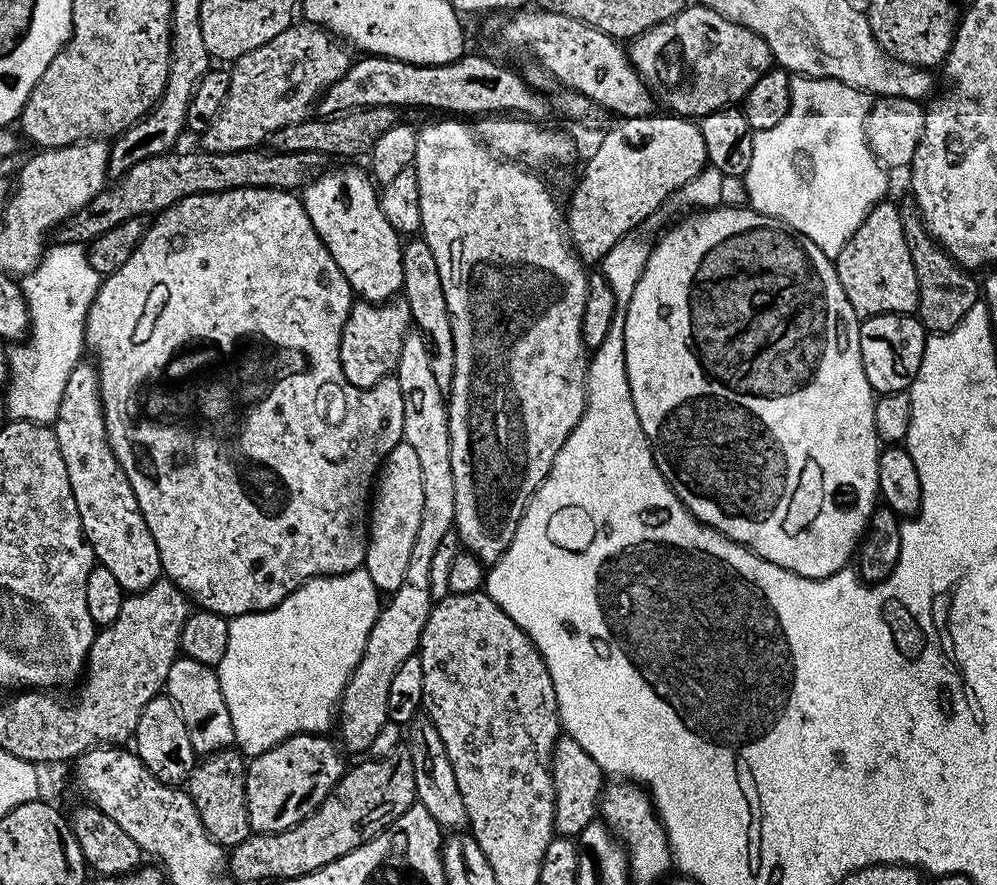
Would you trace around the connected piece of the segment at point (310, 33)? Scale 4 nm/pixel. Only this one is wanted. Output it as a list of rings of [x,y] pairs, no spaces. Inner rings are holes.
[[[293,22],[282,34],[270,38],[266,46],[242,54],[228,72],[230,90],[226,102],[218,118],[199,137],[199,147],[218,154],[241,152],[263,145],[263,140],[265,143],[286,126],[309,119],[320,97],[354,63],[347,51],[331,32],[307,22]]]

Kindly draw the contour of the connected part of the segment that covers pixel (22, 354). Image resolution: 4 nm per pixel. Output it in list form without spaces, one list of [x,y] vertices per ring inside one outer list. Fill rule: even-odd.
[[[59,242],[53,243],[41,256],[39,262],[29,272],[23,273],[22,287],[24,289],[24,297],[26,298],[26,306],[30,314],[30,322],[28,323],[28,334],[23,342],[16,342],[7,349],[8,366],[10,369],[10,383],[8,388],[8,416],[14,420],[29,420],[35,424],[47,424],[49,426],[55,425],[56,415],[58,414],[58,406],[62,406],[62,394],[66,390],[66,381],[70,378],[70,374],[74,370],[74,366],[81,363],[82,357],[85,355],[86,345],[84,342],[84,327],[86,326],[86,314],[90,310],[90,306],[94,302],[94,298],[100,289],[100,281],[102,277],[96,273],[94,266],[90,266],[90,258],[88,257],[87,247],[83,244],[61,244]]]

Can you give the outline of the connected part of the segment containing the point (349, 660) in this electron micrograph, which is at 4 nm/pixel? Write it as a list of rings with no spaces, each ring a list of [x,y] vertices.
[[[361,566],[355,568],[353,572],[343,572],[337,576],[317,576],[314,580],[307,580],[301,584],[298,590],[291,592],[278,606],[265,612],[251,612],[245,616],[238,616],[231,621],[230,642],[226,642],[226,654],[222,654],[222,662],[218,665],[218,671],[222,698],[226,698],[226,710],[230,710],[230,722],[234,722],[234,734],[236,735],[234,744],[245,757],[251,758],[262,754],[273,748],[278,742],[291,736],[297,736],[300,732],[324,734],[329,731],[327,728],[331,724],[333,727],[344,687],[352,676],[354,666],[358,666],[358,662],[362,658],[362,650],[366,650],[366,638],[370,638],[370,630],[378,618],[381,607],[381,593],[374,586],[374,582],[370,582],[370,574]]]

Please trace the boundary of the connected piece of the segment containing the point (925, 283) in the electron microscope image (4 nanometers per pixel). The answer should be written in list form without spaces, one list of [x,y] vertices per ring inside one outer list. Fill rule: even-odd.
[[[912,210],[901,213],[903,234],[910,249],[911,261],[914,262],[915,276],[918,278],[919,306],[917,319],[929,333],[949,332],[966,318],[970,306],[978,303],[978,282],[971,273],[953,263],[943,248],[926,231],[924,221]]]

